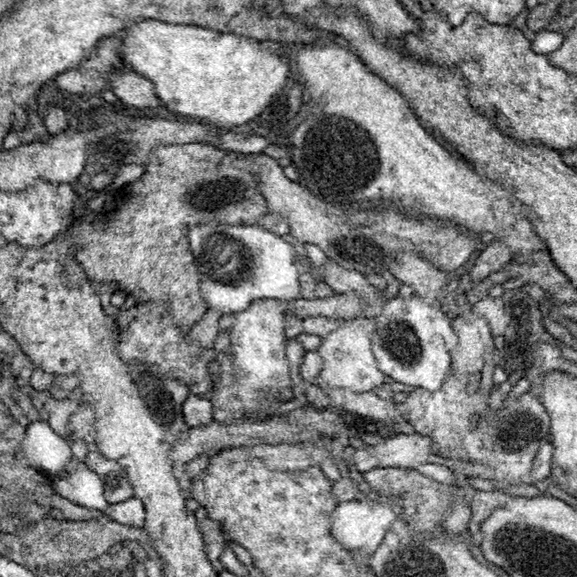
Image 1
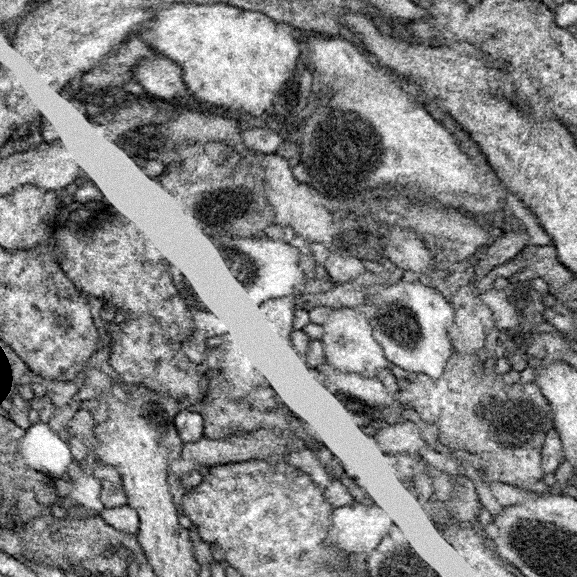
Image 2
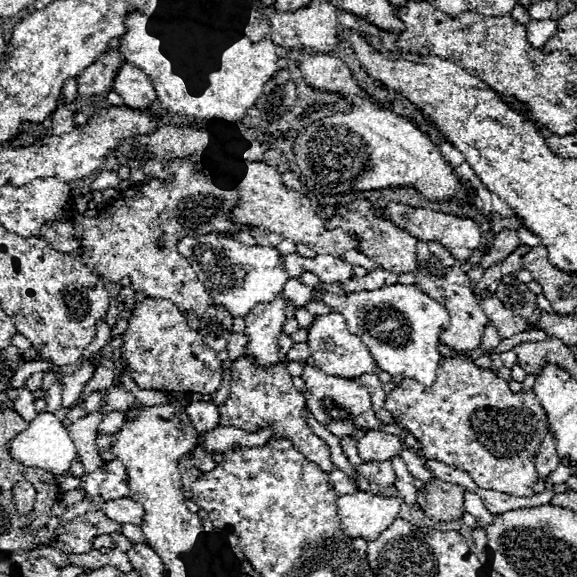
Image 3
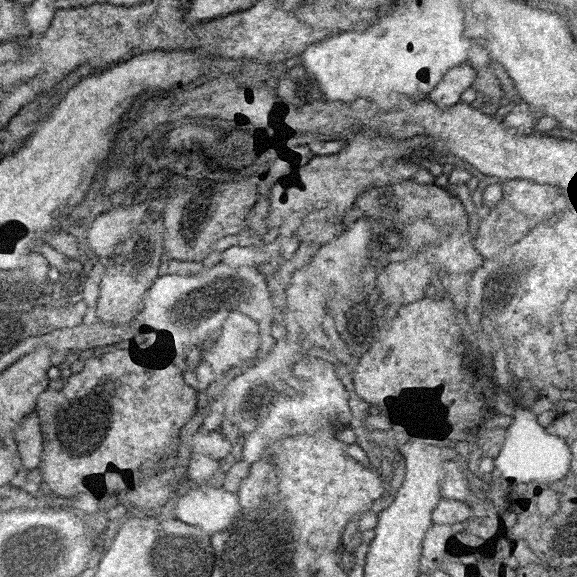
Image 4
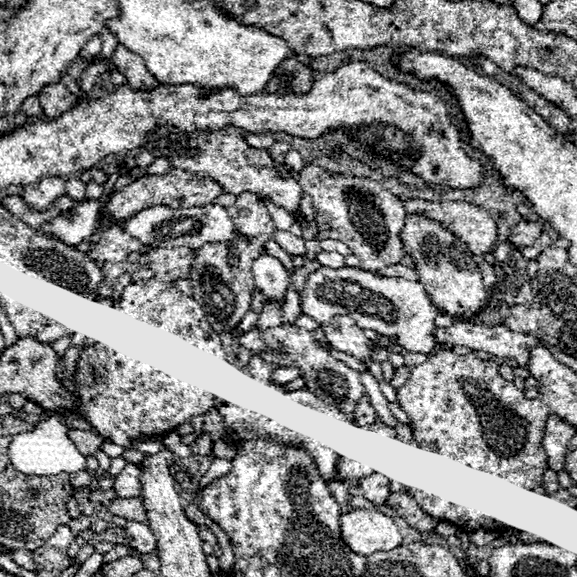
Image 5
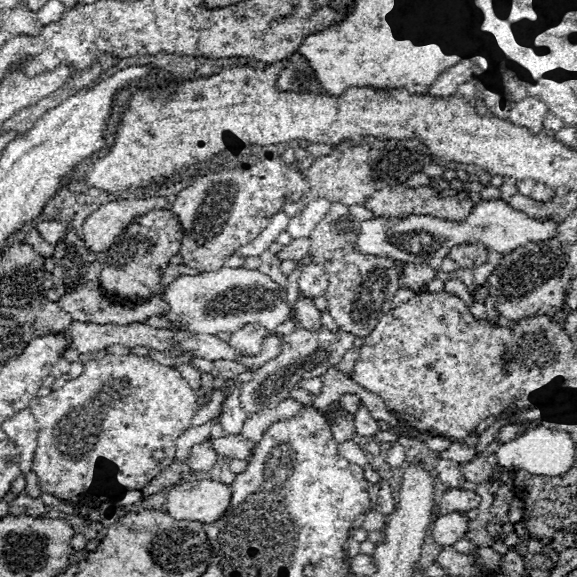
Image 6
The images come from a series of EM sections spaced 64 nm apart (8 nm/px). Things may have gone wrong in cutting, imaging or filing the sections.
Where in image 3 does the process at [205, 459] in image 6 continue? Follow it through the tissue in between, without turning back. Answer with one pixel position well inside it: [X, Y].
[380, 473]

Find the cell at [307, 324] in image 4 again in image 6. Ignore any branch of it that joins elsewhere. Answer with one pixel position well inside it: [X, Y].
[313, 282]

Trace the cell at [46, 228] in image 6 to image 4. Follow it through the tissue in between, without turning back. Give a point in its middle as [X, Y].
[67, 246]

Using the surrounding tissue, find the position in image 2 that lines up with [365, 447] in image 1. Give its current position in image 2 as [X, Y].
[375, 433]

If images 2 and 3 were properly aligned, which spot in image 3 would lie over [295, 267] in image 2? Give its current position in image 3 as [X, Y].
[285, 272]

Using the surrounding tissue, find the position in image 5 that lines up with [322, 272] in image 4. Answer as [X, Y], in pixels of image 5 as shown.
[256, 260]

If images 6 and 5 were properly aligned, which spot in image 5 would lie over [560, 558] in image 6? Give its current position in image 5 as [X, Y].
[31, 555]

